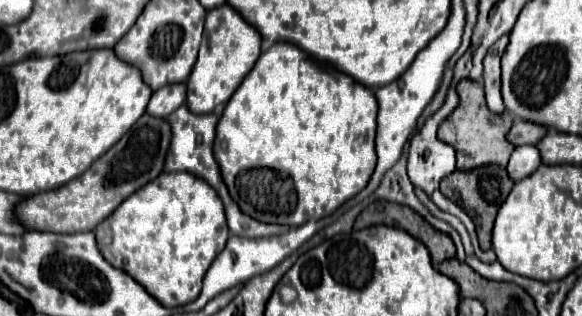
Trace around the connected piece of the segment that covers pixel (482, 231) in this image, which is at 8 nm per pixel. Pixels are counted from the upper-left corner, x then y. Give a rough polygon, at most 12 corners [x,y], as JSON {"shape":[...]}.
{"shape":[[500,166],[454,172],[440,192],[472,218],[482,250],[514,182]]}

